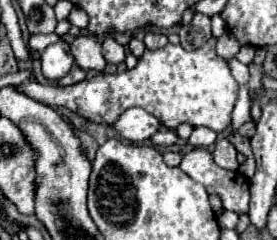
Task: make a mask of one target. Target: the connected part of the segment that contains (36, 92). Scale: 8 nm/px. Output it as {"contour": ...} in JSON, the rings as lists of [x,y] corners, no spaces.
{"contour":[[[214,37],[208,39],[204,47],[194,51],[186,51],[180,45],[168,43],[162,49],[146,49],[138,59],[138,65],[134,69],[126,69],[124,73],[100,73],[70,87],[50,87],[28,81],[20,87],[20,91],[40,103],[52,107],[68,107],[70,111],[96,123],[102,121],[106,125],[114,125],[116,117],[120,117],[124,109],[142,107],[158,117],[168,129],[176,129],[180,123],[188,123],[192,127],[210,127],[216,133],[222,133],[230,125],[230,115],[238,95],[238,83],[230,75],[228,63],[216,55],[214,47]]]}

